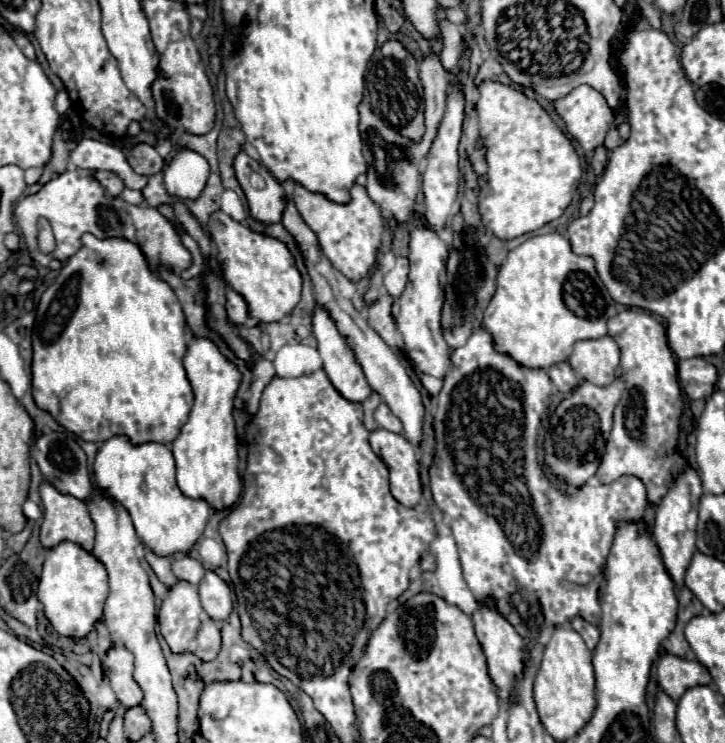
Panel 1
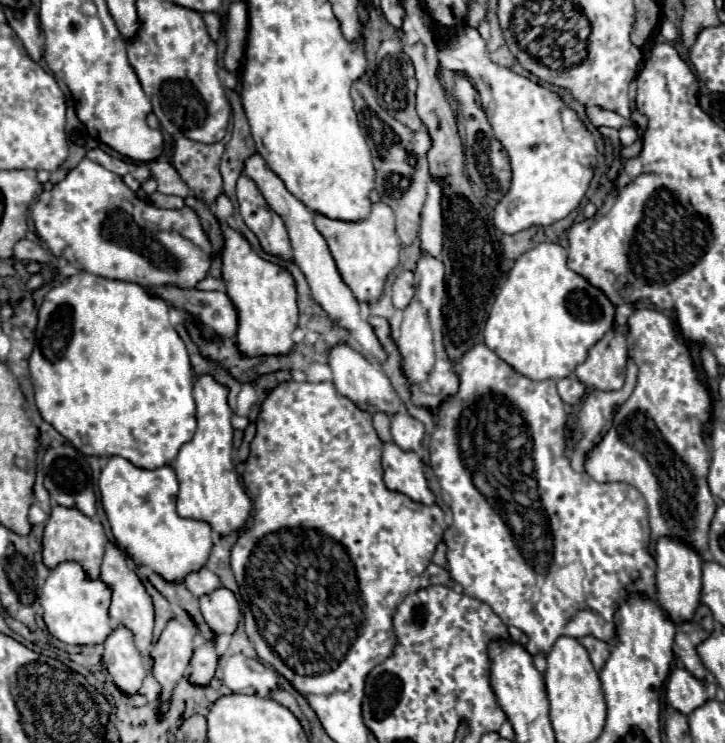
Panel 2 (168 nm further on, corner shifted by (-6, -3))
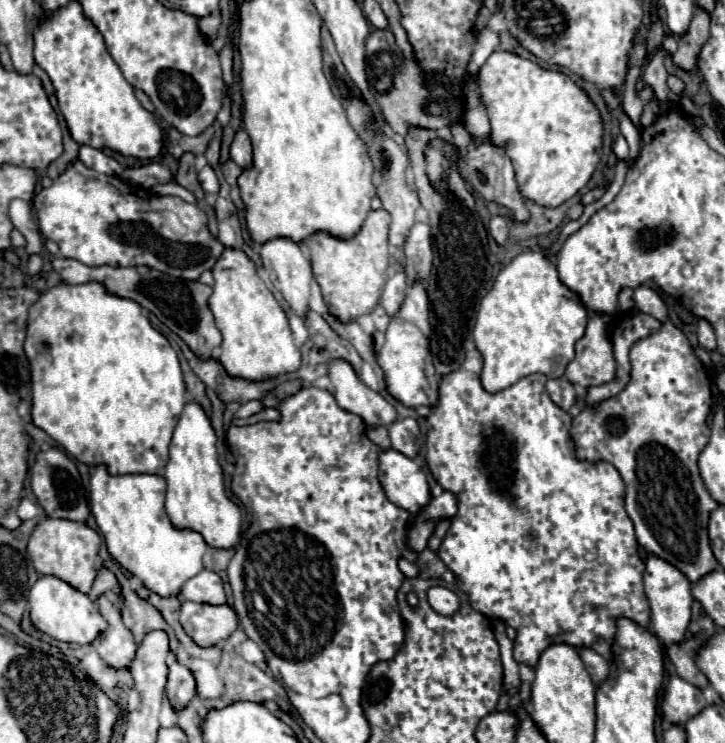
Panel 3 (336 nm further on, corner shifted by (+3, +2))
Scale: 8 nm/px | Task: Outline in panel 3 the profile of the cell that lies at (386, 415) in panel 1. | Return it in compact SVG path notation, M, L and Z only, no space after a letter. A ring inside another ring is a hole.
M398 419L388 427L392 449L400 451L402 455L408 455L414 459L418 455L418 445L416 445L416 435L420 433L418 423L414 419Z

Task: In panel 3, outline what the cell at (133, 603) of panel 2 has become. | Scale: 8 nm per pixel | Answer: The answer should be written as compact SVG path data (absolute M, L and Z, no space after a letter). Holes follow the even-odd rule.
M102 567L102 569L96 573L96 581L94 581L92 591L88 593L88 597L92 599L92 601L96 601L96 599L98 599L98 595L102 595L102 593L106 593L106 591L120 593L120 585L118 585L118 581L116 581L114 573L110 573L108 569L104 569L104 567Z

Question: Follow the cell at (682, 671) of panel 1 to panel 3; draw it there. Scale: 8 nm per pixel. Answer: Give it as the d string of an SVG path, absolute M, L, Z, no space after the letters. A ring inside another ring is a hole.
M670 677L662 699L662 713L670 723L684 725L688 719L692 719L692 715L698 715L704 707L706 701L698 687L680 677Z

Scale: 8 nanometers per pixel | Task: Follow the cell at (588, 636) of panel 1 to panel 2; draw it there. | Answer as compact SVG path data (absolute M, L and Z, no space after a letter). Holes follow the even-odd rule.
M583 636L583 638L579 638L579 642L587 648L595 670L601 670L601 666L603 666L605 660L609 658L609 646L607 646L607 642L597 640L595 636Z

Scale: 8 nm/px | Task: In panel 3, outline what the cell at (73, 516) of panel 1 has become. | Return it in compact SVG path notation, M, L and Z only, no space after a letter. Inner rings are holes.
M50 517L34 529L28 541L28 553L32 557L32 565L40 575L56 575L58 579L64 579L68 585L84 593L92 589L92 579L96 577L94 561L98 557L98 547L100 547L100 535L86 523L50 519Z

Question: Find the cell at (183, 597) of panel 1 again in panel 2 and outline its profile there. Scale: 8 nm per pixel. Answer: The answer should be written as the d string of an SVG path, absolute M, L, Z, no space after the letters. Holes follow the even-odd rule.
M181 610L173 620L169 620L161 638L151 648L151 656L155 660L153 676L163 690L161 710L167 710L173 686L189 668L189 660L193 656L193 638L197 634L197 624L185 610Z

